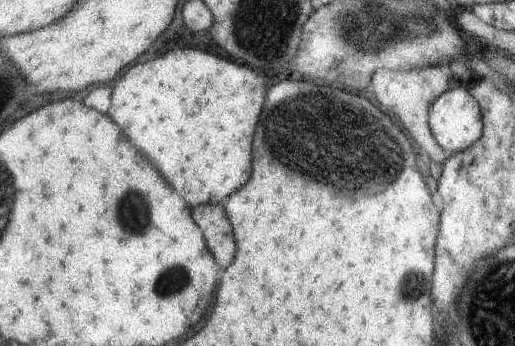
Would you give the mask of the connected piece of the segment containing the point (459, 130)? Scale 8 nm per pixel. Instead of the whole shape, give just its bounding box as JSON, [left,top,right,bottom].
[429,83,483,154]

